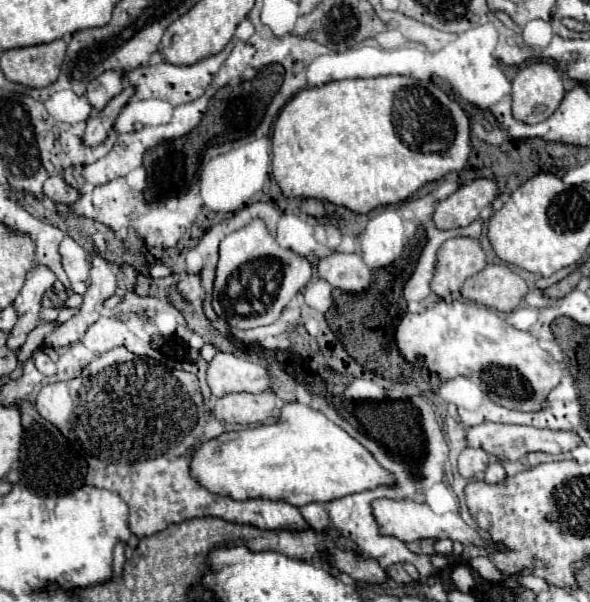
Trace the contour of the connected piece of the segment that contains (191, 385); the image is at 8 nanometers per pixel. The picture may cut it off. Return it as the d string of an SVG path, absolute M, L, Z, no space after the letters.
M125 347L111 349L109 353L97 357L89 363L81 377L45 385L35 401L35 409L39 415L59 427L59 431L69 439L69 443L87 459L87 485L113 491L121 495L121 499L129 505L129 529L139 539L153 535L165 529L171 523L195 519L195 517L219 517L233 523L249 523L259 529L287 529L287 531L305 531L309 529L299 509L287 505L285 501L263 501L263 499L247 499L235 501L231 497L215 495L203 489L189 475L189 461L193 449L201 441L209 441L223 433L223 425L213 417L209 407L203 403L199 381L195 375L185 371L169 371L165 365L137 357Z

